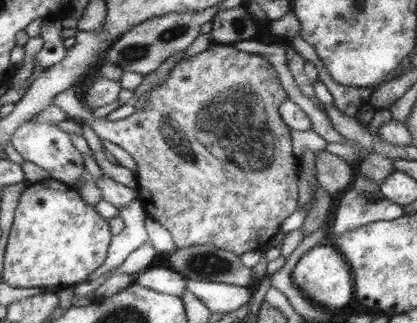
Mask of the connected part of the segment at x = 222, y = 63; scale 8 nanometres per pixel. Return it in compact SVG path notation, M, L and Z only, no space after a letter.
M213 44L209 49L180 60L173 66L166 80L157 88L147 91L147 100L143 109L135 109L135 112L123 120L105 121L104 118L94 118L90 110L85 108L79 99L77 92L72 87L59 92L53 97L53 105L60 108L68 118L75 119L79 122L87 122L94 130L94 134L100 139L105 139L117 146L123 148L127 154L130 154L135 161L135 180L137 198L141 201L146 215L151 217L169 231L175 248L185 248L187 246L209 244L221 250L229 250L237 256L255 249L263 249L263 244L269 242L273 238L273 234L277 232L279 224L295 210L297 202L297 164L295 158L291 156L291 138L289 138L289 130L287 124L281 122L279 107L285 102L285 90L279 84L277 72L273 70L273 66L269 64L266 58L263 58L257 52L248 53L237 50L231 45Z

